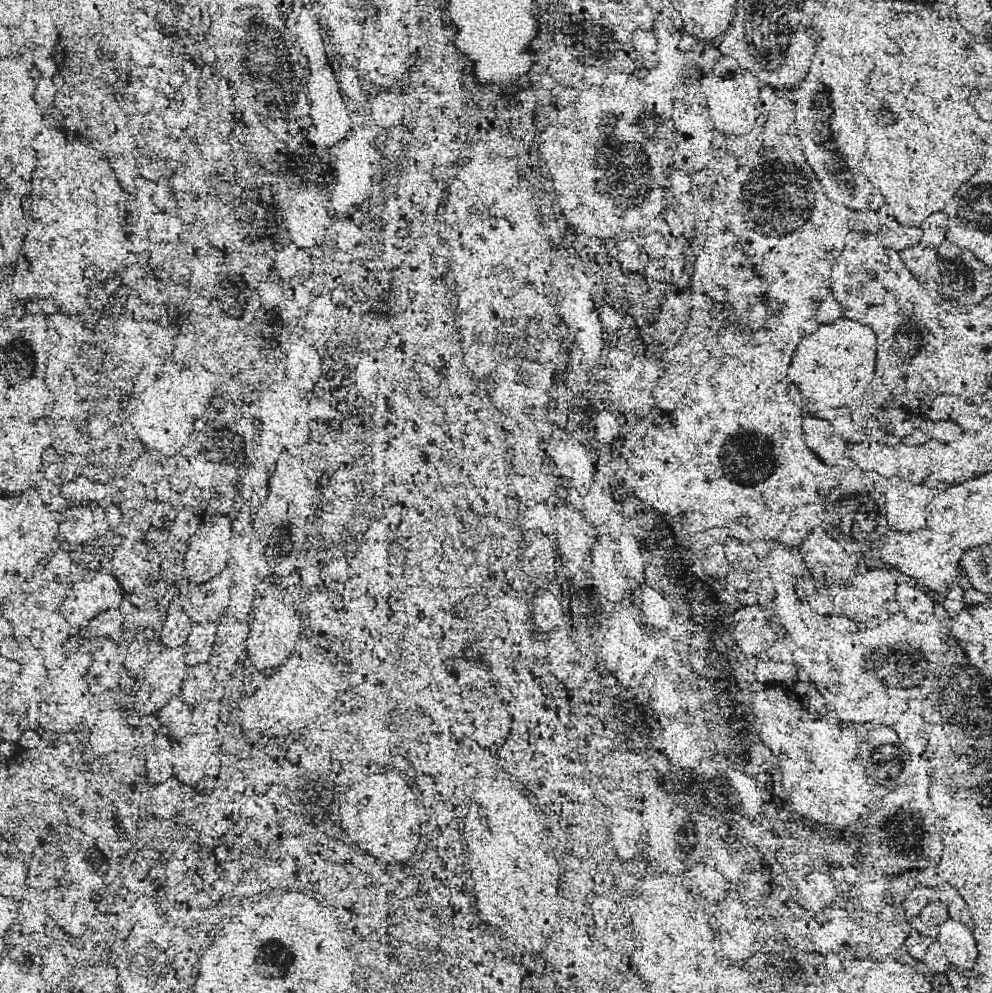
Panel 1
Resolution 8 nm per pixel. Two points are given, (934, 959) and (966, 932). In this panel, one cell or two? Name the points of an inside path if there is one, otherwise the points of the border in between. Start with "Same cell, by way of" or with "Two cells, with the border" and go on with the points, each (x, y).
Two cells, with the border (934, 939), (942, 946), (946, 959), (948, 960), (948, 963), (950, 963), (951, 968)

